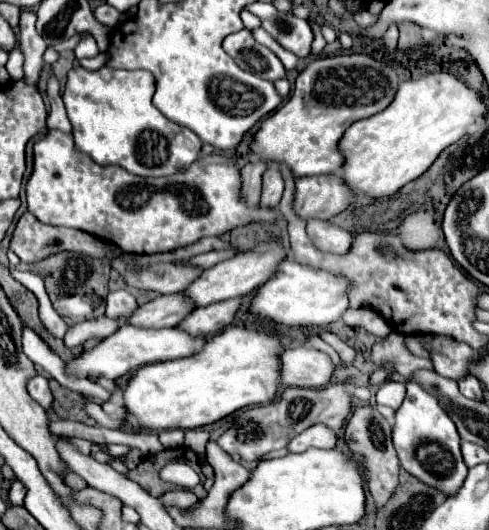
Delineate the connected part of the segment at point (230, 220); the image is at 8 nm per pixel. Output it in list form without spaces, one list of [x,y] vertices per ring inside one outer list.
[[[50,130],[34,144],[34,172],[26,184],[28,210],[42,222],[52,226],[76,228],[104,242],[112,242],[130,254],[156,254],[190,246],[206,236],[222,236],[234,228],[252,222],[276,222],[272,208],[248,208],[242,200],[242,178],[234,158],[210,154],[196,160],[186,172],[166,178],[142,178],[120,166],[100,166],[88,154],[76,150],[72,134]]]

